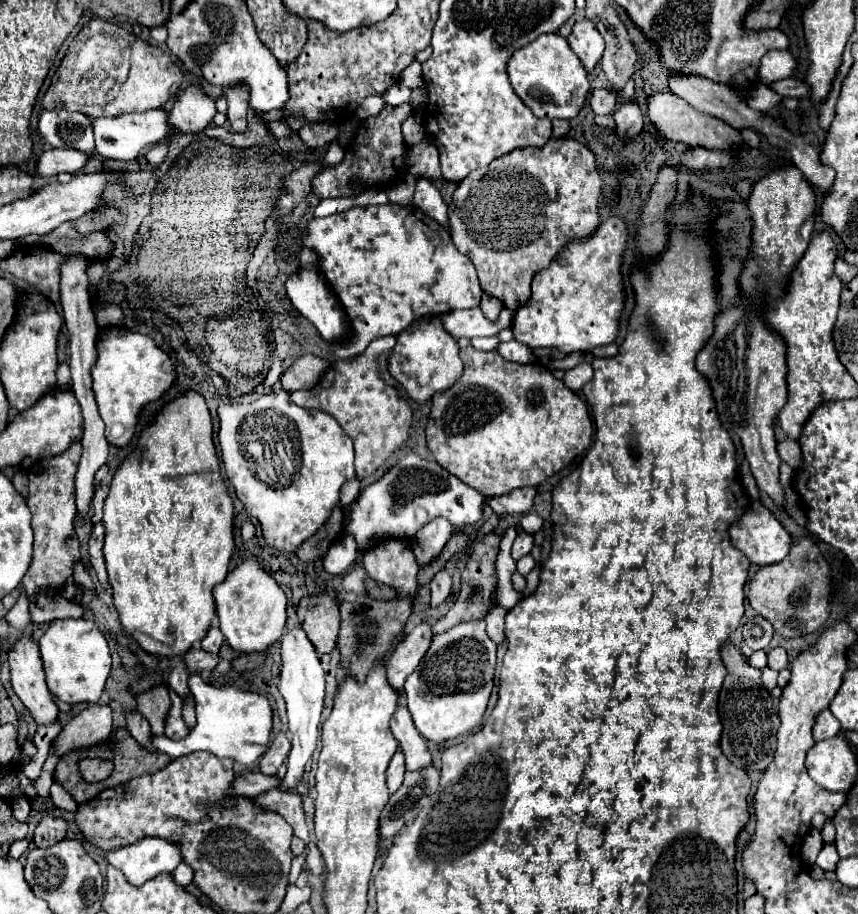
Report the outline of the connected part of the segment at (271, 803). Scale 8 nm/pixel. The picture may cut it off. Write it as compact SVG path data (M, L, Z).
M270 790L262 796L254 798L260 806L268 810L276 810L284 820L294 828L294 834L308 842L308 826L304 818L304 808L302 808L302 798L296 792L284 792L284 790Z

